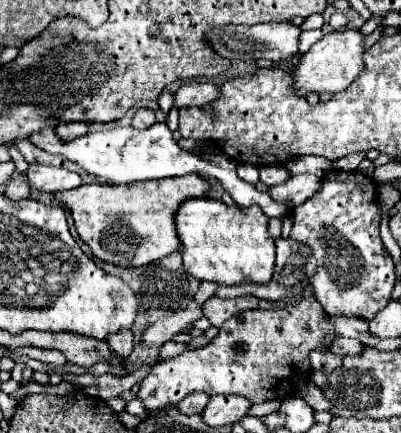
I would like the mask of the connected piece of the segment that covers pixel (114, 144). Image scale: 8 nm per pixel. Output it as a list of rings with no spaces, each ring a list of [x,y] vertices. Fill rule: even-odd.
[[[156,123],[146,131],[138,131],[134,127],[114,127],[114,129],[106,129],[102,133],[86,133],[70,143],[62,143],[58,139],[58,135],[54,133],[54,129],[40,129],[38,133],[32,133],[28,139],[36,147],[40,147],[48,153],[64,155],[66,159],[78,163],[86,171],[90,171],[98,177],[104,177],[112,185],[198,173],[202,177],[218,179],[222,183],[222,187],[232,195],[234,203],[242,209],[258,205],[268,217],[282,217],[286,213],[286,205],[276,203],[268,193],[260,193],[254,185],[242,181],[236,175],[236,163],[228,155],[224,155],[224,153],[206,155],[206,153],[194,153],[194,151],[180,149],[180,145],[174,141],[172,131],[168,129],[166,123]]]

